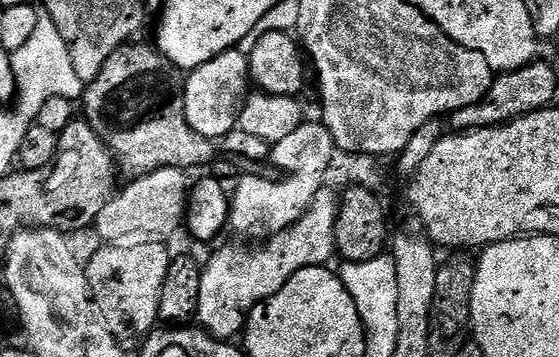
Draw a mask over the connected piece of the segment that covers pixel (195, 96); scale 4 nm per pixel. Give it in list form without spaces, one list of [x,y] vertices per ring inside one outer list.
[[[239,49],[228,50],[202,67],[193,69],[185,78],[184,102],[186,121],[198,135],[215,141],[224,137],[239,124],[240,110],[250,91],[248,56]]]

